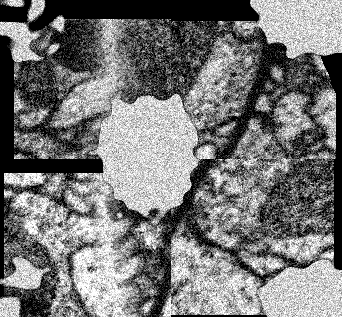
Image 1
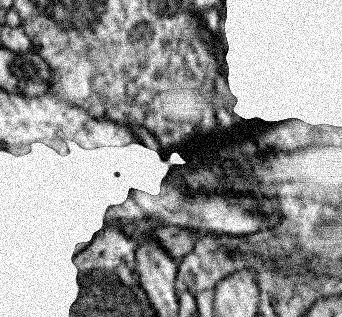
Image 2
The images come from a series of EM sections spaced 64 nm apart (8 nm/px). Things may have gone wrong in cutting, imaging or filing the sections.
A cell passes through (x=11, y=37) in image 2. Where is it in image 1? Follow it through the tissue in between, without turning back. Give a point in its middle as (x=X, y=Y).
(x=261, y=264)

